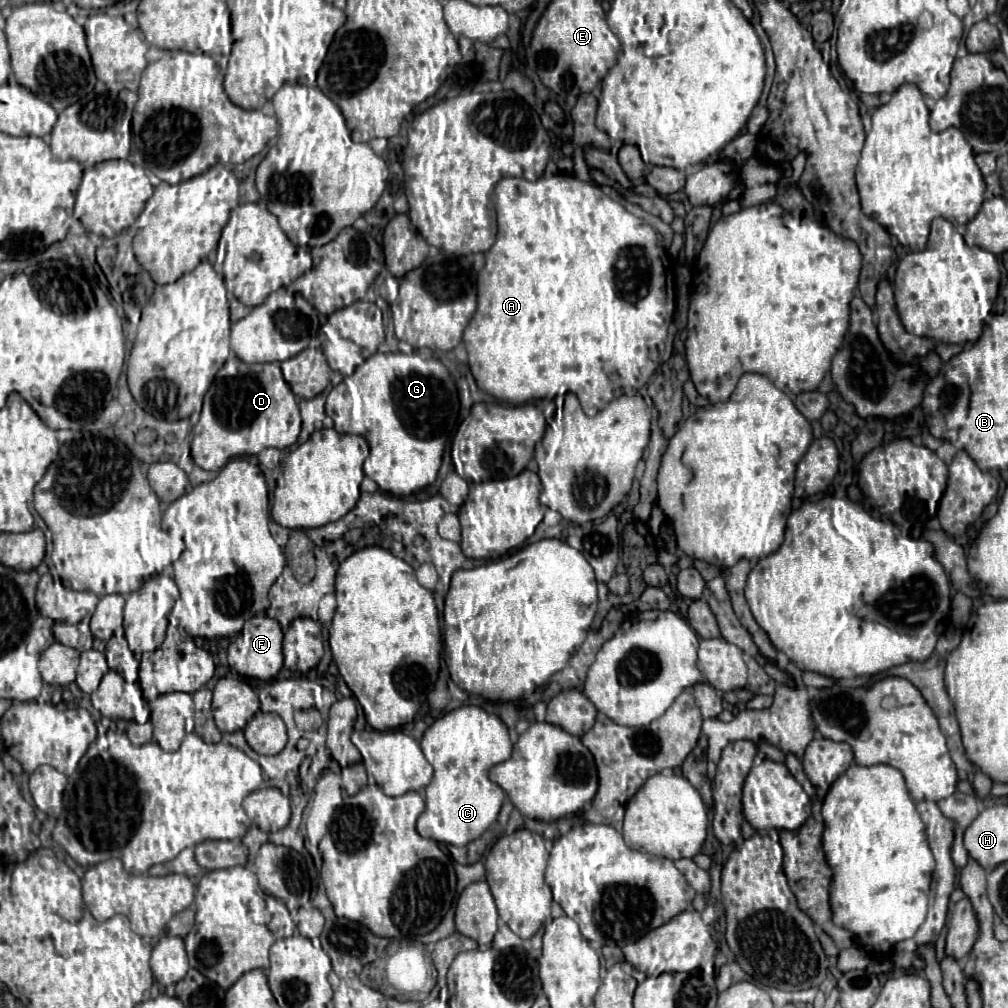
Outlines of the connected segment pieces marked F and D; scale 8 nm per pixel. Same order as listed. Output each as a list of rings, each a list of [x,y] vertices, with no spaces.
[[[252,617],[244,623],[242,631],[232,639],[228,647],[229,675],[235,679],[259,679],[269,681],[276,676],[284,663],[282,642],[284,633],[276,619]]]
[[[230,357],[204,397],[204,407],[192,439],[192,459],[206,471],[220,471],[232,457],[258,455],[266,447],[286,449],[294,445],[301,424],[296,397],[282,377],[280,363],[246,365]]]

